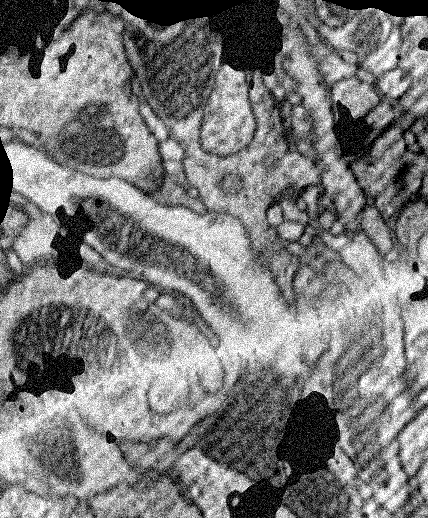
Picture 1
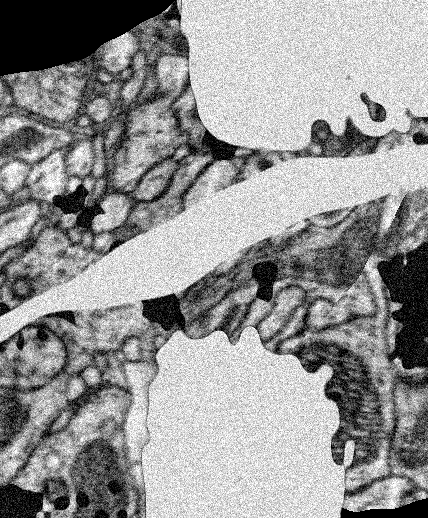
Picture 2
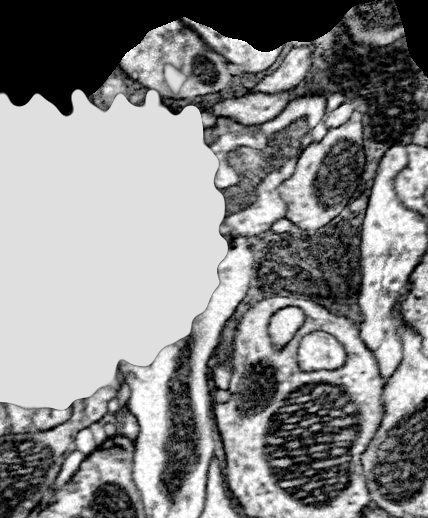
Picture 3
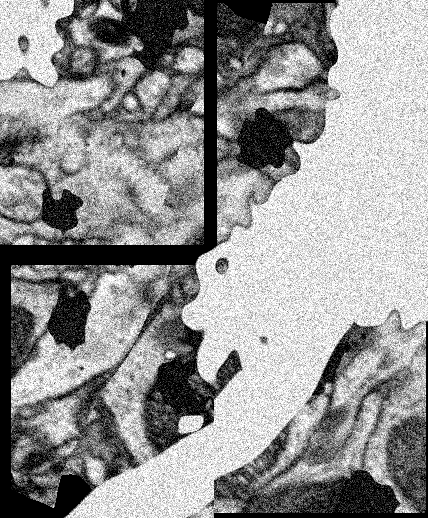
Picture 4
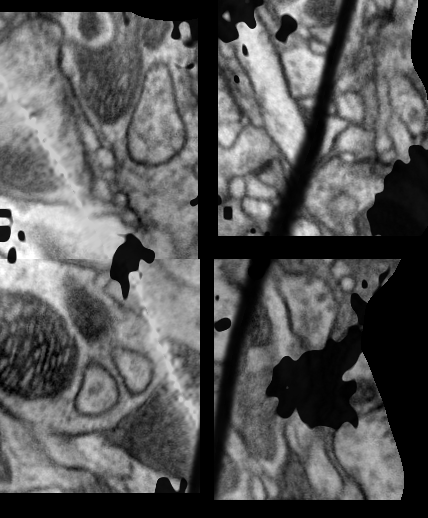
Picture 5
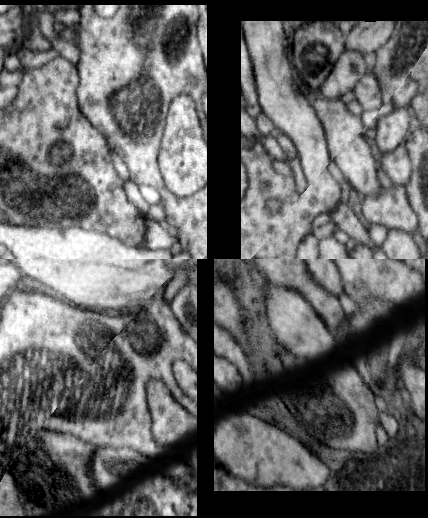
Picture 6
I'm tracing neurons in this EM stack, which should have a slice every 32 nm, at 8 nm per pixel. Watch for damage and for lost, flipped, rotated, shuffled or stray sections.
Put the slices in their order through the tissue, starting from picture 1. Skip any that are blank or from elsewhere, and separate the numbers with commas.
1, 3, 5, 4, 6, 2

